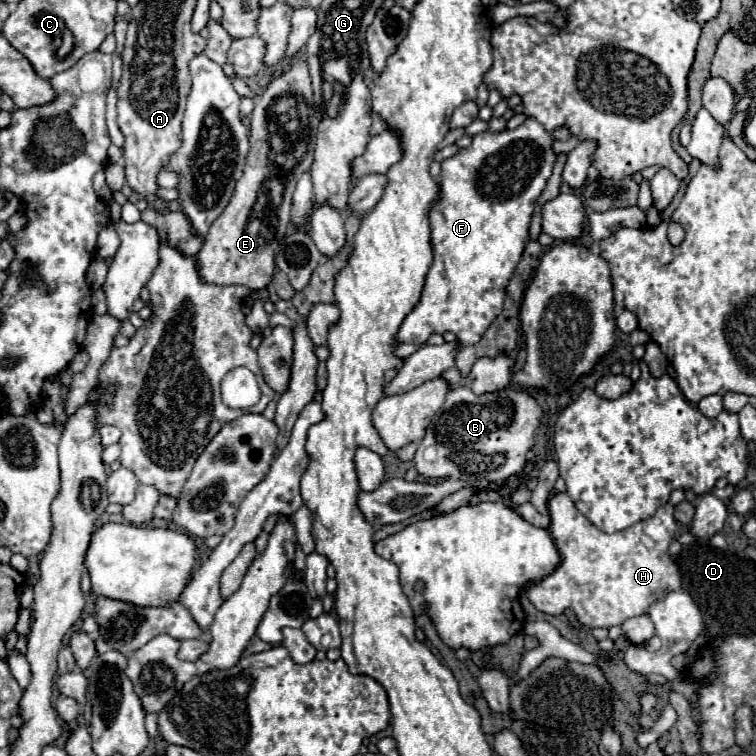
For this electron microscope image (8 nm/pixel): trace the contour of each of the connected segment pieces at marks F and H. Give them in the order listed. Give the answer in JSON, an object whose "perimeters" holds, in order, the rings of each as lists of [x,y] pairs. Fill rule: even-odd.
{"perimeters":[[[[527,119],[517,129],[505,129],[501,133],[485,131],[475,135],[471,147],[461,149],[457,155],[441,163],[441,201],[431,209],[429,215],[435,259],[427,273],[421,301],[399,327],[399,343],[415,343],[417,347],[421,347],[431,333],[443,335],[445,331],[455,333],[461,345],[473,345],[481,339],[483,331],[503,309],[505,289],[529,241],[529,225],[535,201],[545,189],[557,161],[553,143],[553,133],[545,131],[537,119]]],[[[555,493],[549,499],[549,517],[551,517],[549,531],[561,553],[561,565],[551,575],[547,575],[545,579],[541,579],[529,587],[529,591],[527,591],[529,601],[539,611],[549,613],[549,615],[561,615],[565,609],[573,609],[577,619],[585,627],[591,627],[591,629],[595,629],[595,627],[609,629],[613,625],[623,625],[631,617],[645,615],[649,611],[651,603],[655,603],[657,599],[661,599],[663,595],[667,595],[671,591],[681,589],[679,565],[669,555],[669,545],[677,531],[677,521],[673,517],[673,509],[675,507],[671,503],[665,503],[663,507],[659,507],[659,511],[651,519],[639,521],[623,531],[609,535],[609,533],[599,531],[583,513],[579,513],[579,509],[573,505],[569,495]]]]}

